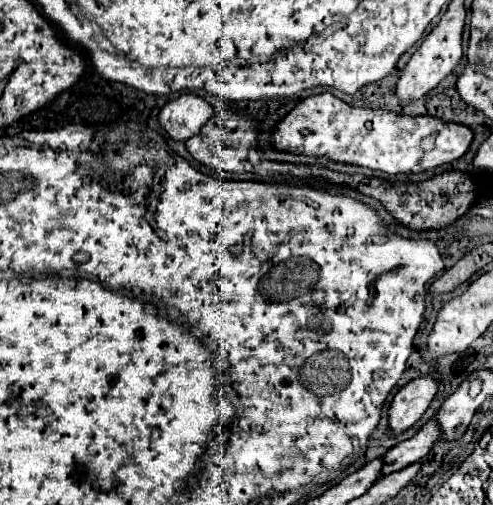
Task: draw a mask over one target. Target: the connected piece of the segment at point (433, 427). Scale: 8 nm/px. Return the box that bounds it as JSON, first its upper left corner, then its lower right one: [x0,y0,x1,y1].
[377,419,439,479]

